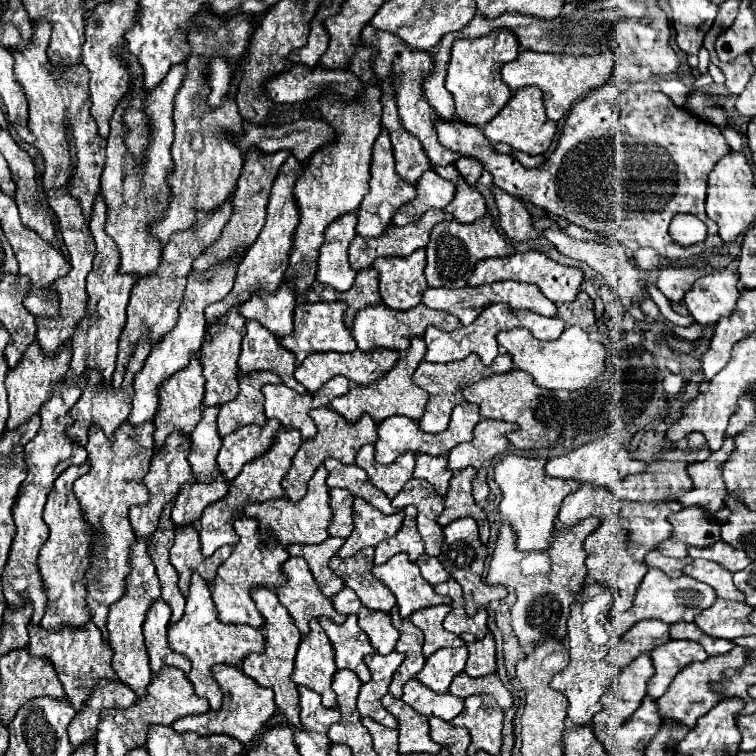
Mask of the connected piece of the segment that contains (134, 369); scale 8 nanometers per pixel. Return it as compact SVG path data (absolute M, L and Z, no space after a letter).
M137 344L137 352L133 354L133 360L129 360L129 366L127 366L127 374L125 374L125 380L123 380L123 386L121 386L121 392L113 392L111 386L103 386L101 384L101 376L99 374L91 374L89 378L89 384L85 386L81 398L77 400L77 404L69 410L69 416L73 418L73 424L69 428L65 428L67 436L77 444L77 446L85 446L87 444L87 432L91 428L91 424L97 424L105 436L109 440L113 440L113 432L127 420L129 412L131 412L131 400L135 396L135 390L133 390L133 380L135 380L135 374L143 368L145 364L145 356L149 356L151 348L149 344Z

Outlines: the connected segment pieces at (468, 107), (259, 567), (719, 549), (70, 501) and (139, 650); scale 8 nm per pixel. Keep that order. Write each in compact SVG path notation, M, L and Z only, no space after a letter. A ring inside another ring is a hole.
M497 30L485 38L457 40L453 44L445 86L449 92L453 92L457 118L461 122L485 126L503 110L503 106L509 102L513 94L501 80L499 70L517 56L519 56L519 42L509 30Z
M253 518L235 520L235 532L239 534L241 540L233 546L231 556L219 566L217 578L211 586L211 598L217 606L217 618L221 622L225 622L225 624L247 624L251 628L261 630L265 620L253 604L251 590L257 586L263 586L263 588L283 586L287 582L287 576L283 572L283 564L289 558L289 554L275 540L261 538L257 532L257 520L253 520Z
M723 540L715 542L709 548L689 548L689 556L691 558L713 560L713 562L725 566L729 572L739 572L739 570L743 570L745 566L749 566L753 562L743 550L737 550L737 548L733 548L731 544L727 544Z
M85 464L69 466L57 478L43 510L43 520L49 526L49 540L39 554L39 572L47 590L47 610L41 628L55 632L61 628L85 628L89 622L89 612L85 612L85 552L89 550L89 532L85 532L81 508L77 508L77 498L73 496L73 480L77 480L81 472L85 472Z
M133 544L133 572L129 574L129 588L121 602L113 604L107 618L109 628L109 644L113 648L113 670L119 676L119 680L133 688L133 692L139 698L147 696L147 686L151 684L151 670L149 670L149 656L143 640L143 620L149 612L149 606L161 596L159 578L155 574L155 566L151 562L151 556L147 554L147 544Z

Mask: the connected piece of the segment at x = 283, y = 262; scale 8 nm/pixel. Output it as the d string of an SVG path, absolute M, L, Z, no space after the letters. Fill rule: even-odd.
M289 156L285 160L285 164L281 166L279 176L277 176L277 180L275 180L275 184L271 188L269 206L267 206L267 222L263 226L259 238L255 240L255 244L243 256L243 260L241 260L241 264L237 268L233 290L221 302L215 302L209 308L205 308L207 328L211 324L215 324L229 308L247 302L253 294L259 294L259 292L273 294L279 288L279 284L283 282L283 272L287 268L289 248L291 248L293 232L295 232L295 226L297 226L297 206L293 204L293 184L297 182L297 176L301 174L301 168L303 168L303 164L299 160L295 160L295 156Z

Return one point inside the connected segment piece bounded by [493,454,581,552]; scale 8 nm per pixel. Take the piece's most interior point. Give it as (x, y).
(531, 500)

